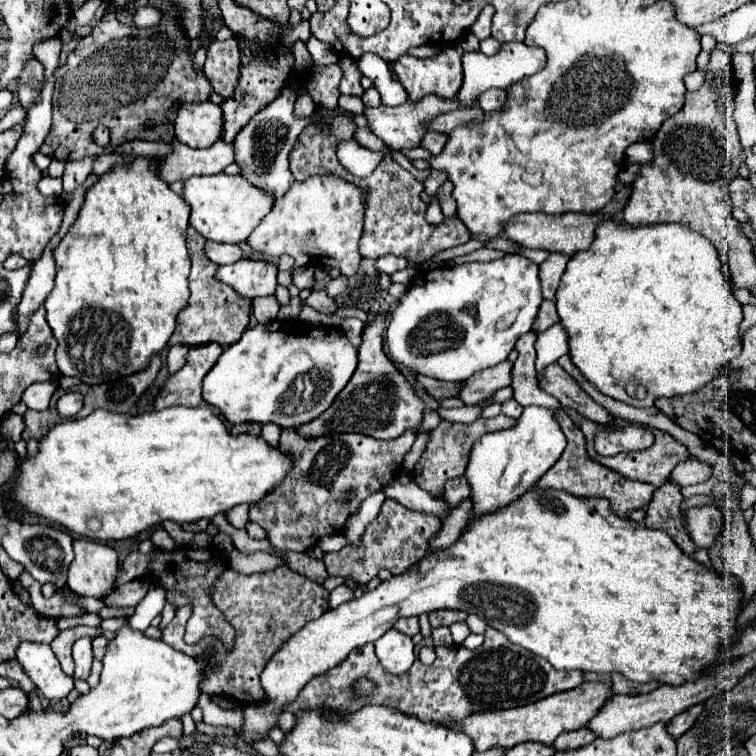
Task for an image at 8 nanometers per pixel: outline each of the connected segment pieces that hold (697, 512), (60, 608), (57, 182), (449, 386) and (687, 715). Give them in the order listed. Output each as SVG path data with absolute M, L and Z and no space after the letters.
M715 502L705 507L693 507L685 511L689 537L697 547L709 549L724 525L723 513L717 509Z
M23 571L21 577L19 577L19 581L31 593L33 607L39 613L45 613L49 617L73 617L73 615L81 615L83 613L79 607L75 607L73 603L67 601L67 595L65 593L55 593L51 599L45 599L41 595L41 583L39 581L33 581L33 577L29 577L29 573Z
M43 177L38 183L38 190L41 194L47 197L57 197L63 191L62 179Z
M417 375L417 383L435 399L453 397L453 395L457 395L457 389L459 389L459 383L445 383L445 381L429 379L425 375Z
M693 705L693 707L689 707L687 711L679 713L677 717L673 717L673 721L667 723L667 733L669 733L673 739L681 737L687 729L691 729L691 725L697 721L697 717L701 715L701 711L703 711L703 705Z

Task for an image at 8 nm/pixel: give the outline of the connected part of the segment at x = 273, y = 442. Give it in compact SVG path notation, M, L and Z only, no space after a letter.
M263 425L263 435L261 435L269 447L277 447L279 445L279 437L281 437L281 427L277 425Z

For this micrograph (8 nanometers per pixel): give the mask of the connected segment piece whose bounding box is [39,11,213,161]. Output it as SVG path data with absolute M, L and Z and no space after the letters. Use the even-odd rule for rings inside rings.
M111 11L99 23L93 23L93 31L77 43L65 65L57 69L53 125L39 151L57 161L101 155L103 147L93 141L97 125L109 129L109 147L119 147L133 139L169 141L173 137L173 125L165 123L167 111L175 103L207 101L211 93L213 87L205 73L193 69L189 41L183 37L179 17L165 15L159 27L139 29L121 25ZM145 119L153 119L157 127L147 131Z

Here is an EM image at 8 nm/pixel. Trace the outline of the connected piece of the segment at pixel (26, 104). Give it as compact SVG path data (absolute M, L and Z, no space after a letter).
M29 61L29 65L25 65L23 73L17 79L17 93L19 93L19 103L23 105L23 109L31 109L35 97L39 95L43 87L43 65L39 61Z

